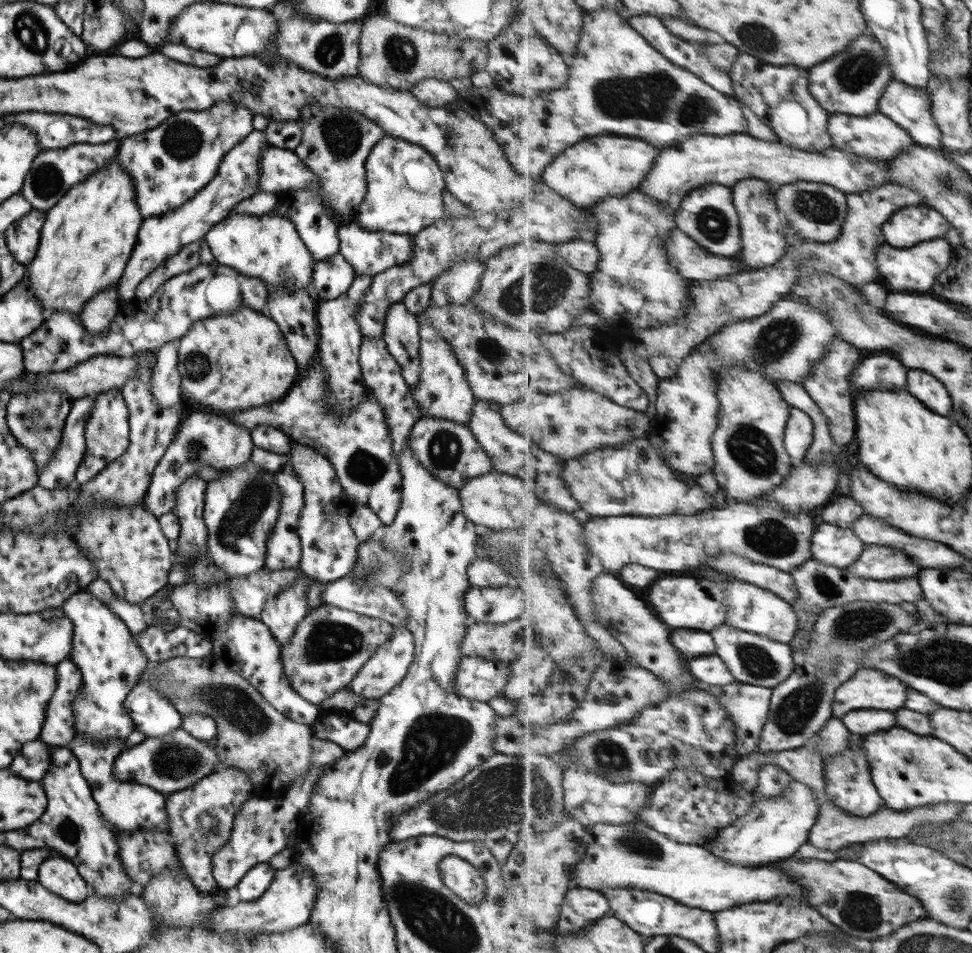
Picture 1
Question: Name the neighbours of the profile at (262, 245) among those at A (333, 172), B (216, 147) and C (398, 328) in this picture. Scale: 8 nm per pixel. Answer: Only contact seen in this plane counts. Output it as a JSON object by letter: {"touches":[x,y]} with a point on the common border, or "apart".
{"A":"apart","B":"apart","C":"apart"}

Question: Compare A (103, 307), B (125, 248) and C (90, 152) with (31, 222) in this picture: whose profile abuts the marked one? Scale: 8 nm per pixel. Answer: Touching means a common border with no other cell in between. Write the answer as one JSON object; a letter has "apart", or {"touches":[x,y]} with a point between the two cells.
{"A":"apart","B":{"touches":[38,239]},"C":{"touches":[38,209]}}

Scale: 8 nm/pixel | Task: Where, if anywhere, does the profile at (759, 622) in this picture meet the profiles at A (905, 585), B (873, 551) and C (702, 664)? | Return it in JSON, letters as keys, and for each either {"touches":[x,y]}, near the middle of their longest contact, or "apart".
{"A":{"touches":[796,617]},"B":"apart","C":"apart"}

